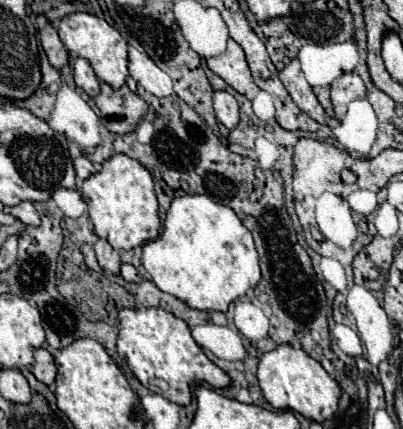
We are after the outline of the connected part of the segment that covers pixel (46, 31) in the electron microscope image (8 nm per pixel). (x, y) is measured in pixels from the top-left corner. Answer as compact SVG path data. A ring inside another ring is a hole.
M38 16L36 22L38 22L38 30L40 30L40 44L50 60L50 64L56 70L62 70L68 64L68 52L66 52L64 44L60 42L56 28L44 16Z

